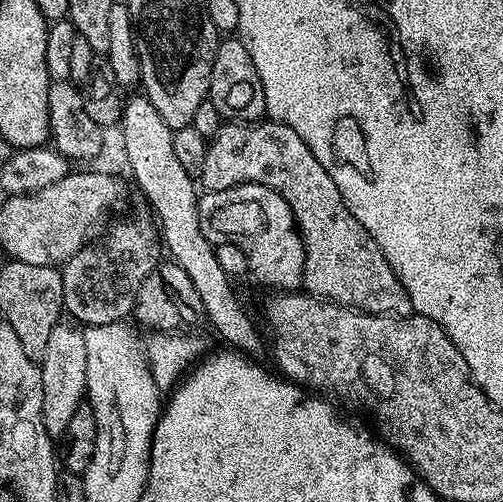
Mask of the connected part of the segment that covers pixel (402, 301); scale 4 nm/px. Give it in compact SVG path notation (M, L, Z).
M268 118L252 124L225 122L208 141L208 146L207 158L203 158L203 170L199 177L202 189L234 188L236 184L266 184L291 206L291 214L297 221L297 229L301 231L301 241L305 247L301 282L306 293L376 316L414 315L411 298L407 298L407 290L399 282L395 270L391 270L383 250L379 250L375 238L371 238L371 234L367 234L367 230L363 230L363 226L355 222L351 210L347 210L343 202L343 194L339 194L339 186L331 182L331 174L323 170L319 158L311 154L307 142L299 138L299 134L290 124Z

